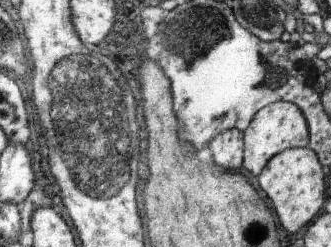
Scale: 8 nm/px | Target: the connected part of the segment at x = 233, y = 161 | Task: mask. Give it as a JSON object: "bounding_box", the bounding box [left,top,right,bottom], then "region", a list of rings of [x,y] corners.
{"bounding_box":[211,127,244,170],"region":[[[235,127],[211,141],[213,158],[225,166],[225,170],[239,170],[244,165],[244,132]]]}

